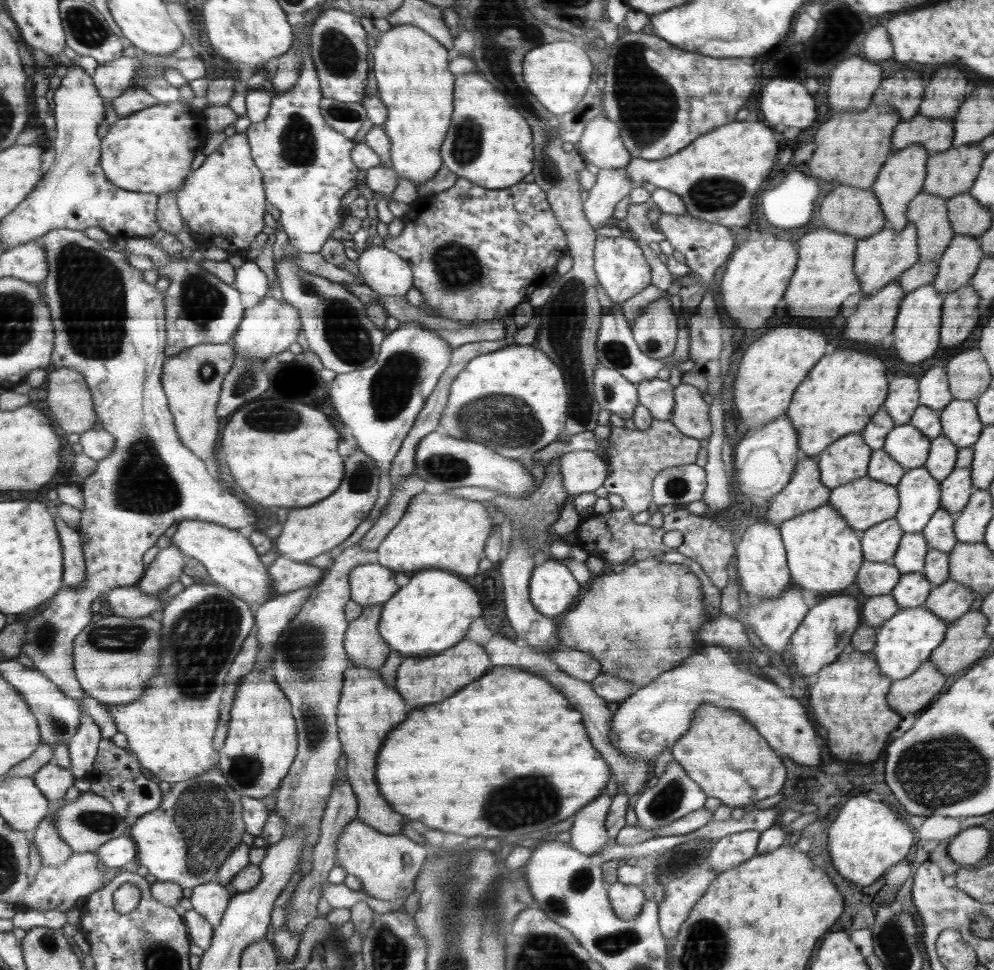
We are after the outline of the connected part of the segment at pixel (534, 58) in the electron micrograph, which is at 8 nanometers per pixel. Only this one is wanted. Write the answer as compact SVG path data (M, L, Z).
M556 40L534 48L528 54L530 56L526 55L523 63L523 74L529 91L557 116L572 112L594 81L593 61L589 54L581 44L568 40Z

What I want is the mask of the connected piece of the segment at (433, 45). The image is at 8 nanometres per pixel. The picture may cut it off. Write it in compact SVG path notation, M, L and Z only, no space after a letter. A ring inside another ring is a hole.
M411 24L393 25L390 30L380 32L373 43L371 59L374 60L374 76L378 85L378 96L387 108L387 121L383 129L391 140L392 167L402 179L411 180L416 188L428 182L438 168L442 166L440 146L446 136L452 118L452 98L455 87L455 78L448 70L446 48L430 33Z

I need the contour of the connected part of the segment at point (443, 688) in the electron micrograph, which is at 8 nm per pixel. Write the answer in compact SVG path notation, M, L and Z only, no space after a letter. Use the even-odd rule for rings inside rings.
M462 640L458 648L450 648L450 652L440 652L438 656L405 657L397 668L396 688L399 693L402 692L402 696L406 696L406 700L410 700L410 706L442 702L466 684L484 676L490 670L490 658L486 650L472 640Z

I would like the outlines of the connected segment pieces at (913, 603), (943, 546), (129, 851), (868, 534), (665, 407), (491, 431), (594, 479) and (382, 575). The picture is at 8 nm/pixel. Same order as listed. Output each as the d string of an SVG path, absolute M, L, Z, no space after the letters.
M916 571L901 575L890 593L900 609L916 608L925 603L932 588L929 579Z
M941 508L933 515L928 526L922 531L930 549L949 553L954 548L957 541L953 524L959 514L960 512L948 512Z
M119 836L117 839L109 840L96 851L99 862L108 869L118 869L128 867L136 859L137 845L132 837Z
M895 518L868 528L862 536L862 548L870 562L889 561L898 550L904 532Z
M658 377L641 380L637 384L640 405L648 408L656 420L670 421L675 406L675 388L667 380Z
M510 344L506 348L501 348L492 352L492 354L482 354L469 360L464 370L461 370L452 381L450 388L450 396L448 396L446 409L443 411L439 424L446 430L447 436L454 436L454 438L460 438L460 440L474 440L474 442L480 442L480 444L486 444L488 448L494 450L494 453L502 454L504 457L510 459L527 461L532 458L532 455L537 454L541 448L548 447L550 443L553 443L559 438L561 433L565 431L567 416L567 399L568 391L566 391L566 383L564 382L564 375L559 366L556 366L544 352L536 348L536 345L524 344L516 345Z
M602 449L568 453L560 465L562 486L570 496L594 492L609 476L609 462Z
M368 563L354 568L349 574L353 601L364 608L388 602L400 590L395 573L380 563Z

